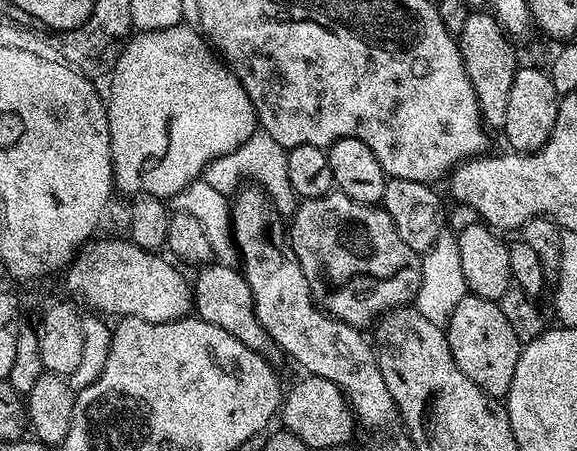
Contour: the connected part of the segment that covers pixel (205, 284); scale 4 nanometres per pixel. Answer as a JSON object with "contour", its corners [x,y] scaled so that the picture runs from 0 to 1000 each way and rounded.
{"contour":[[[376,581],[348,592],[336,612],[333,630],[333,670],[336,692],[345,707],[364,714],[371,723],[385,723],[392,741],[406,741],[412,758],[419,758],[433,776],[452,785],[473,769],[470,749],[461,741],[454,714],[447,714],[440,687],[440,661],[433,652],[433,634],[426,625],[421,601],[414,592],[400,594]]]}

